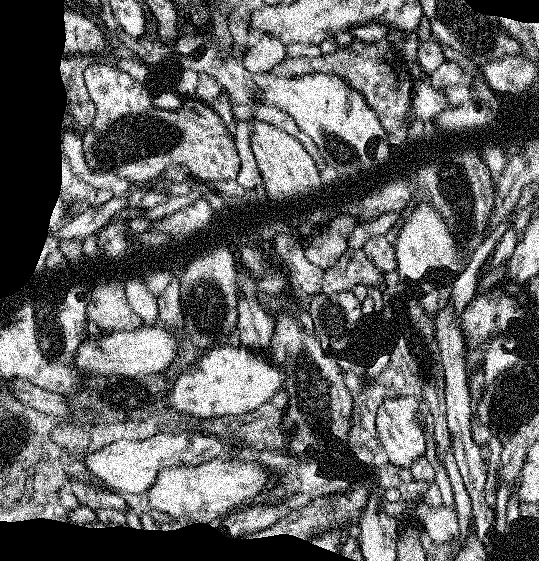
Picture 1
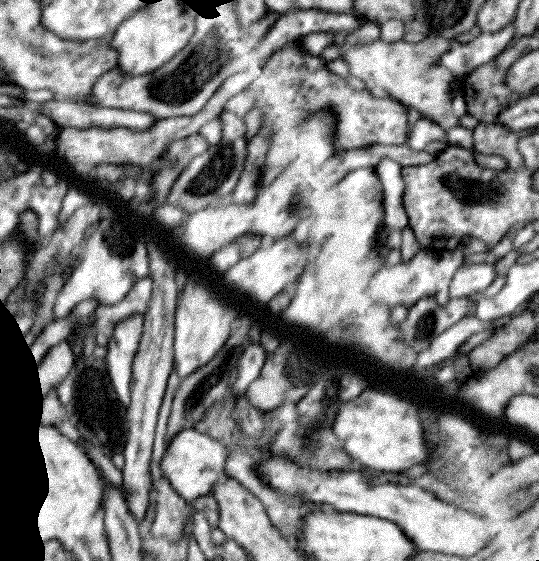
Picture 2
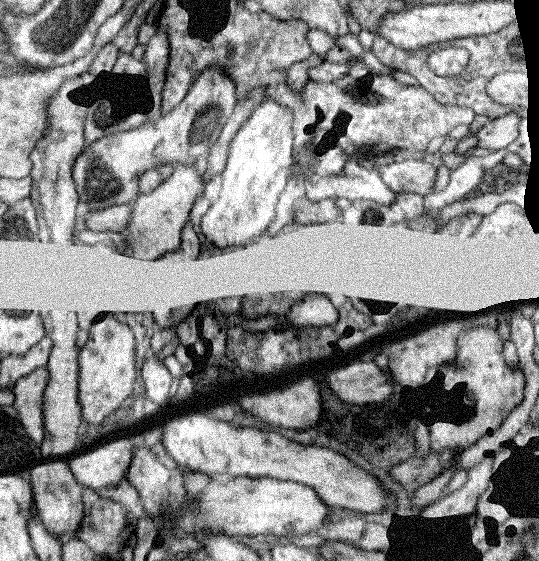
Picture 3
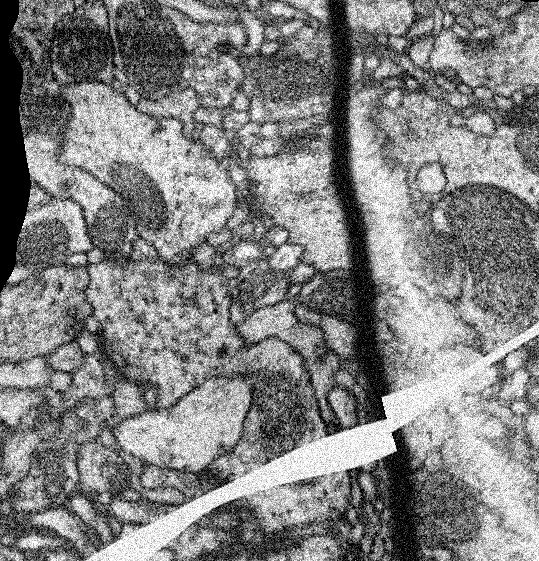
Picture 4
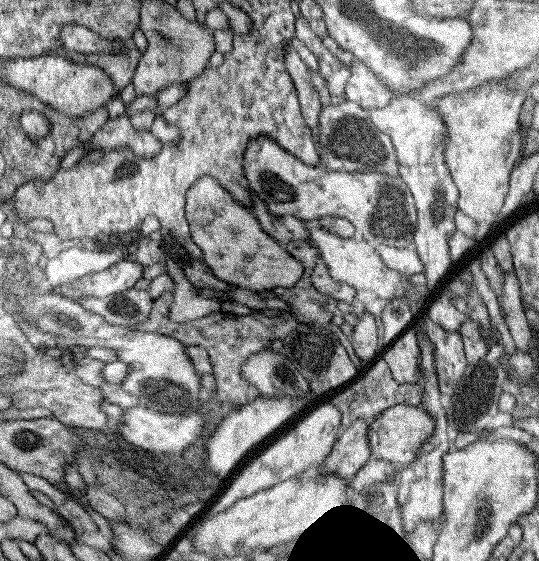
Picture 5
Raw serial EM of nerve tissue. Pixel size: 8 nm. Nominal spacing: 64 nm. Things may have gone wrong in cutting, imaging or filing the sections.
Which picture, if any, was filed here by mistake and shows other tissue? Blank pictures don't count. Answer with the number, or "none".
4

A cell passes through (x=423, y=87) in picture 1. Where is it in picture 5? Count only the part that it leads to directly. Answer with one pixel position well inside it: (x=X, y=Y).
(x=364, y=90)

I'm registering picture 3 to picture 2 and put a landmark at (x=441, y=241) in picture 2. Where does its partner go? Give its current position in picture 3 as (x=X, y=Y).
(x=364, y=147)

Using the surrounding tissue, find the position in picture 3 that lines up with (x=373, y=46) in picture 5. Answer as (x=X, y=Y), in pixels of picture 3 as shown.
(x=89, y=15)

